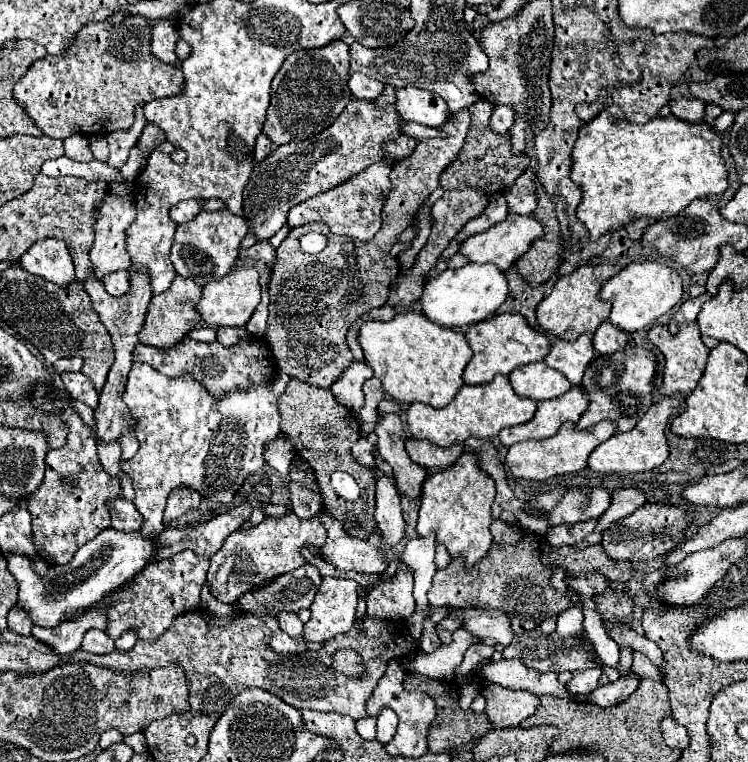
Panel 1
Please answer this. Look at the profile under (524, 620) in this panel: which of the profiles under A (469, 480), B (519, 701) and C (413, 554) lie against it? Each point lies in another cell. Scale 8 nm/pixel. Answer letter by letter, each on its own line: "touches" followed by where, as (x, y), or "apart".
A: touches (485, 554)
B: apart
C: touches (429, 589)

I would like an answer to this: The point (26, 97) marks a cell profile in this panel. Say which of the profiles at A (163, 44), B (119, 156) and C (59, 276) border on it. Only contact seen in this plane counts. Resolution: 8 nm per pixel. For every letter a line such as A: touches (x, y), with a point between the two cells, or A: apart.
A: touches (153, 52)
B: touches (132, 123)
C: apart

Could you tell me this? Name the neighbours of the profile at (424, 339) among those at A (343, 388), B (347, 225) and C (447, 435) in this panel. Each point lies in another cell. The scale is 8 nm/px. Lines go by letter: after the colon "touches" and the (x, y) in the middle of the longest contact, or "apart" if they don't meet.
A: touches (370, 367)
B: apart
C: touches (439, 407)

